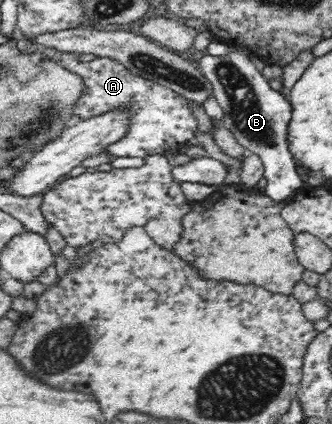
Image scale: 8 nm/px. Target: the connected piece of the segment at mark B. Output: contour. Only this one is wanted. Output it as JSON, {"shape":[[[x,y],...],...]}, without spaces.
{"shape":[[[240,46],[234,54],[226,56],[210,56],[205,52],[198,60],[199,69],[212,83],[213,96],[222,107],[222,124],[248,154],[255,154],[263,162],[267,182],[264,194],[274,200],[285,201],[304,186],[303,180],[294,171],[294,155],[288,147],[292,105],[282,92],[272,89],[268,79],[250,61],[249,53]]]}

